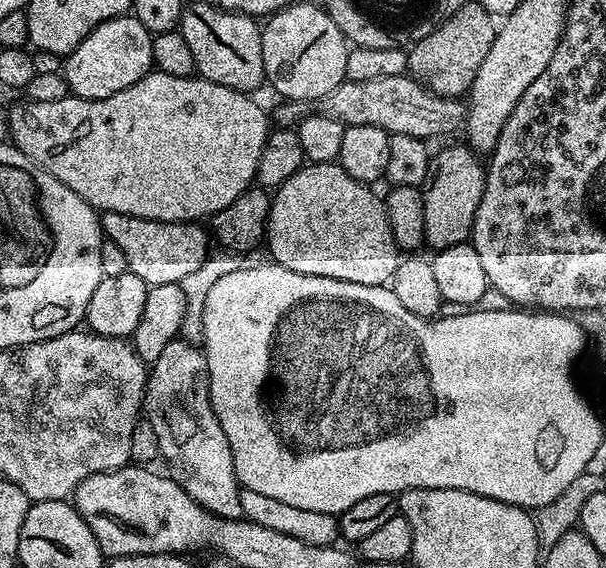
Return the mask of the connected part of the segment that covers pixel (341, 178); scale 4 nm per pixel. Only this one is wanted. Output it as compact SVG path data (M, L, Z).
M308 163L289 182L285 182L281 187L274 189L271 197L271 213L267 219L267 234L265 237L265 248L271 251L270 259L276 264L285 266L289 270L297 270L297 274L309 274L310 276L320 276L321 278L337 278L341 282L357 282L357 286L387 286L393 278L393 270L397 270L401 259L401 251L395 244L391 227L387 221L387 210L382 199L379 200L371 193L372 189L359 180L349 178L345 170L334 164L313 164Z

